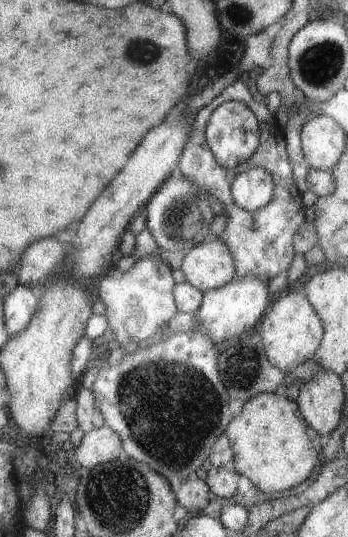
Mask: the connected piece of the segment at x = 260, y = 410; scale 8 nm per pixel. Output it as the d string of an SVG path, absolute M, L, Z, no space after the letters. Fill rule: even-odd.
M281 391L262 393L246 401L240 414L228 423L225 433L234 453L231 466L212 466L205 480L216 497L232 498L241 475L248 477L262 492L280 492L311 480L320 467L324 442L303 419L297 402Z

